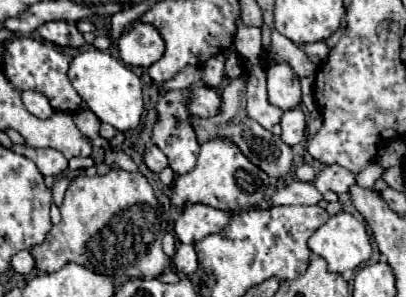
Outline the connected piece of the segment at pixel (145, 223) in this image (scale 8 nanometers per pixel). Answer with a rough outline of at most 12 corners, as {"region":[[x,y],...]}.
{"region":[[141,172],[75,176],[31,254],[157,278],[167,218]]}

